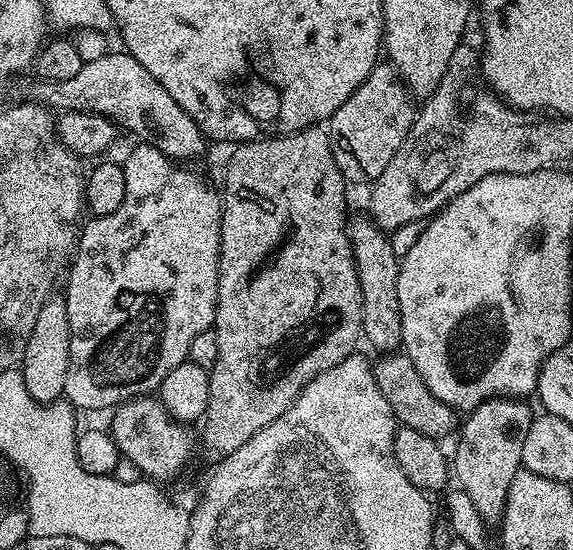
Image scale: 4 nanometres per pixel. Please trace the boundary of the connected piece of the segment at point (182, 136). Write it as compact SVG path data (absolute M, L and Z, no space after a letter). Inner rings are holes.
M109 50L105 56L95 61L87 61L75 74L75 78L67 78L67 82L52 84L49 80L34 79L32 99L53 110L61 112L90 112L96 116L106 116L114 124L125 128L138 141L155 146L178 162L189 162L207 147L205 135L191 122L191 117L135 62L135 58L124 50Z

